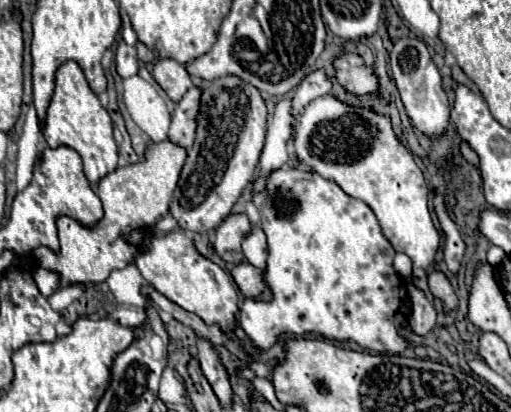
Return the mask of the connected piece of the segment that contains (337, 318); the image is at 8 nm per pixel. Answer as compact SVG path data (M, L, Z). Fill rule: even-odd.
M281 167L277 171L271 171L271 175L267 177L267 185L263 191L253 195L253 205L259 209L259 217L261 217L261 229L267 235L267 245L269 245L269 259L267 259L267 269L265 269L265 279L269 283L269 287L273 289L273 301L271 303L257 302L251 298L246 298L239 309L239 323L245 329L245 333L249 335L249 339L253 341L255 347L261 349L269 349L271 345L275 345L283 335L323 335L327 339L337 339L337 341L355 341L357 345L361 345L363 349L369 351L377 351L377 353L403 353L409 347L407 337L403 337L399 333L401 327L407 327L407 319L411 313L411 299L405 287L405 281L397 275L397 271L393 269L393 257L395 257L395 249L391 247L391 243L383 237L379 221L375 217L375 213L363 203L357 201L353 197L349 197L335 181L323 179L319 173L313 171L303 171L297 167Z

